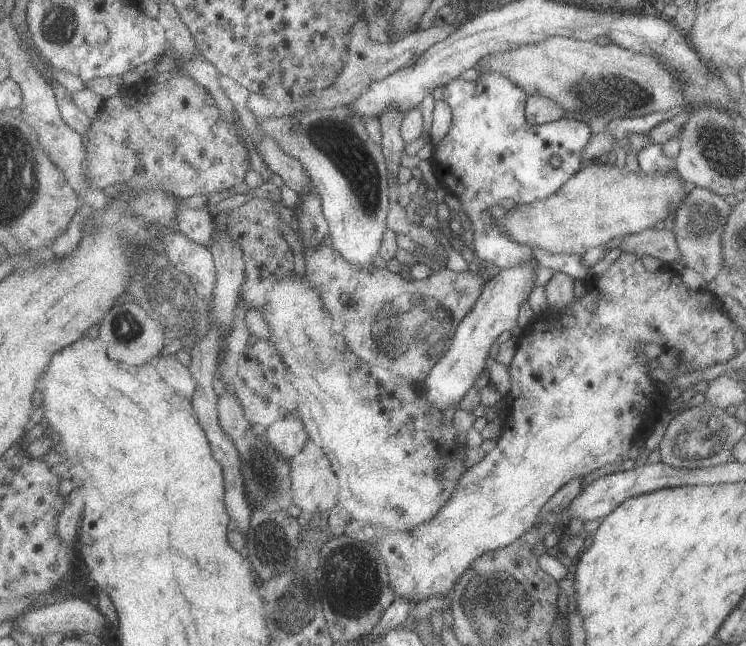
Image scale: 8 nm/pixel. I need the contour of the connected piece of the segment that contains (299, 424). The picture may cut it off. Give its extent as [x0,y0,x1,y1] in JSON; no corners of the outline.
[265,410,310,460]

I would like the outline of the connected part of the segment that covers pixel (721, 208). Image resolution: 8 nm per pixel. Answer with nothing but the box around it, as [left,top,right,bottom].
[672,187,730,282]

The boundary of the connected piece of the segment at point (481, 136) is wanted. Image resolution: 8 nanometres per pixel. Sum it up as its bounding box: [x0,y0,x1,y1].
[434,72,589,269]

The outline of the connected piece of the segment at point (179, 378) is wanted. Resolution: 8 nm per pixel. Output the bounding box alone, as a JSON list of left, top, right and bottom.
[155,355,197,400]

